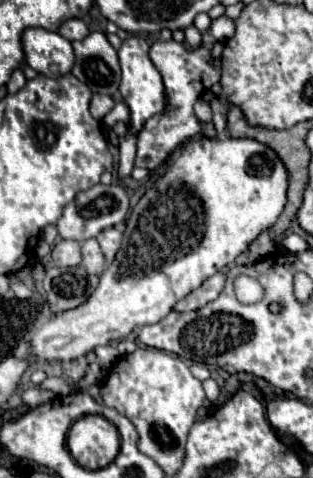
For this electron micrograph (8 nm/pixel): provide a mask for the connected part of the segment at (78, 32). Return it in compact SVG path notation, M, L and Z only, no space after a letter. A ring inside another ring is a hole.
M70 18L60 24L58 34L64 36L66 40L82 40L88 34L88 28L80 18Z

